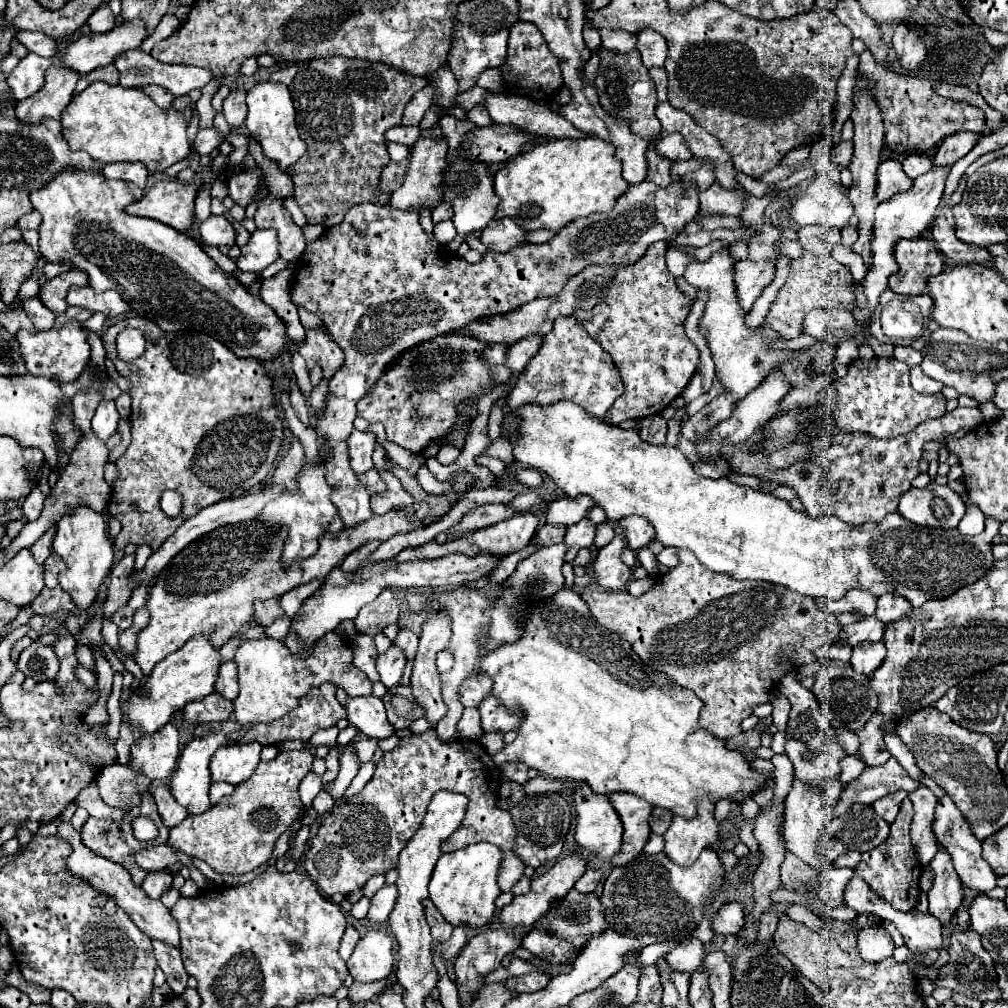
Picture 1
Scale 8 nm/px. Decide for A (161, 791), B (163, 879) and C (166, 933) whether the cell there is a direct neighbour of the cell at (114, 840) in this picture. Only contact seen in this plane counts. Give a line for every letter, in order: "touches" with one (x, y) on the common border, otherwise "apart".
A: touches (157, 811)
B: touches (144, 878)
C: touches (108, 859)

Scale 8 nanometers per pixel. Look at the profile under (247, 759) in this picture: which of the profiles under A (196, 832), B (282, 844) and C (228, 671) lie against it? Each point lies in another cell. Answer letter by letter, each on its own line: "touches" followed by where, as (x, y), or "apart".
A: touches (250, 776)
B: apart
C: apart

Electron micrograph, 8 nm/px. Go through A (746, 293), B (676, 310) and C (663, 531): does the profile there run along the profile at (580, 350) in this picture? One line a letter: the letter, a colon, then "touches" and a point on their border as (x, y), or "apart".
A: apart
B: touches (610, 357)
C: touches (568, 401)

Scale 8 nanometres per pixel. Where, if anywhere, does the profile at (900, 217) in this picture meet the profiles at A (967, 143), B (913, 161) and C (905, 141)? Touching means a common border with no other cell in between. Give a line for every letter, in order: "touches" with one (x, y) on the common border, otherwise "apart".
A: touches (942, 164)
B: touches (923, 173)
C: apart

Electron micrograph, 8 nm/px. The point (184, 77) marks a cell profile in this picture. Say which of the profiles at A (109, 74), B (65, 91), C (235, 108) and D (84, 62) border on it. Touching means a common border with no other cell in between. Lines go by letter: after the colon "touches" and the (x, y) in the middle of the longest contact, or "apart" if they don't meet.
A: touches (118, 72)
B: apart
C: apart
D: touches (125, 51)

